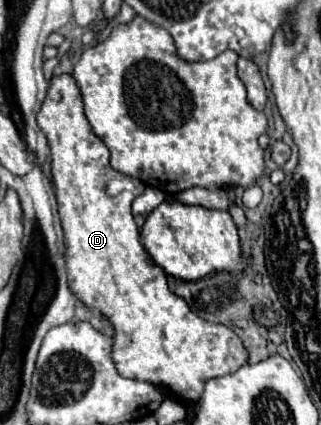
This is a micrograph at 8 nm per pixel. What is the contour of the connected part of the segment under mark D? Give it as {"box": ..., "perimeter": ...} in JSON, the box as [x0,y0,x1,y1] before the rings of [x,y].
{"box":[37,73,247,401],"perimeter":[[[63,73],[51,77],[47,97],[37,113],[37,123],[47,137],[51,149],[51,167],[59,217],[65,233],[65,261],[69,275],[69,289],[89,307],[99,309],[115,327],[115,353],[113,361],[123,377],[151,381],[169,387],[173,393],[187,401],[197,401],[203,387],[213,377],[235,373],[245,361],[247,351],[239,337],[225,325],[203,321],[191,313],[189,305],[169,291],[165,271],[155,265],[139,241],[139,229],[131,215],[131,201],[145,191],[139,179],[115,171],[109,165],[107,145],[93,133],[83,111],[83,97],[73,75]]]}

